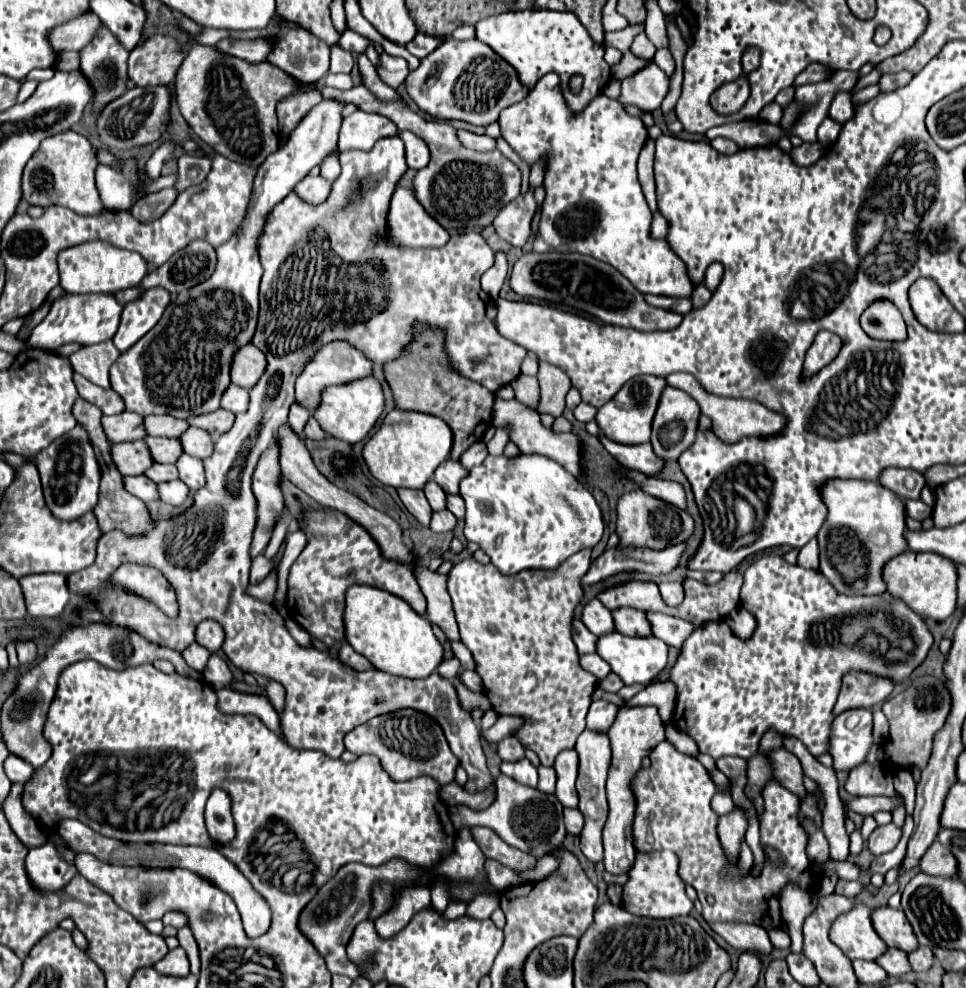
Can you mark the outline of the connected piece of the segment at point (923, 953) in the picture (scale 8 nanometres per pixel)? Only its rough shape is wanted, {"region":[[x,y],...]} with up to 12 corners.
{"region":[[926,946],[910,952],[914,972],[926,972],[934,964],[932,950]]}

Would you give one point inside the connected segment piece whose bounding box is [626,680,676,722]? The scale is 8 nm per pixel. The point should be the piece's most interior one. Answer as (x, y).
(662, 694)

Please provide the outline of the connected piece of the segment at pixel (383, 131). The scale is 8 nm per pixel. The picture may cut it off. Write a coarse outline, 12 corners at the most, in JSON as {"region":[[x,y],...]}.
{"region":[[374,112],[342,122],[338,150],[370,150],[396,134],[396,124]]}

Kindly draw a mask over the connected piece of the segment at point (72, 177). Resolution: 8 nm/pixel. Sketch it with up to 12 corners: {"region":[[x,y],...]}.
{"region":[[74,130],[40,144],[22,176],[32,206],[100,214],[96,150]]}

